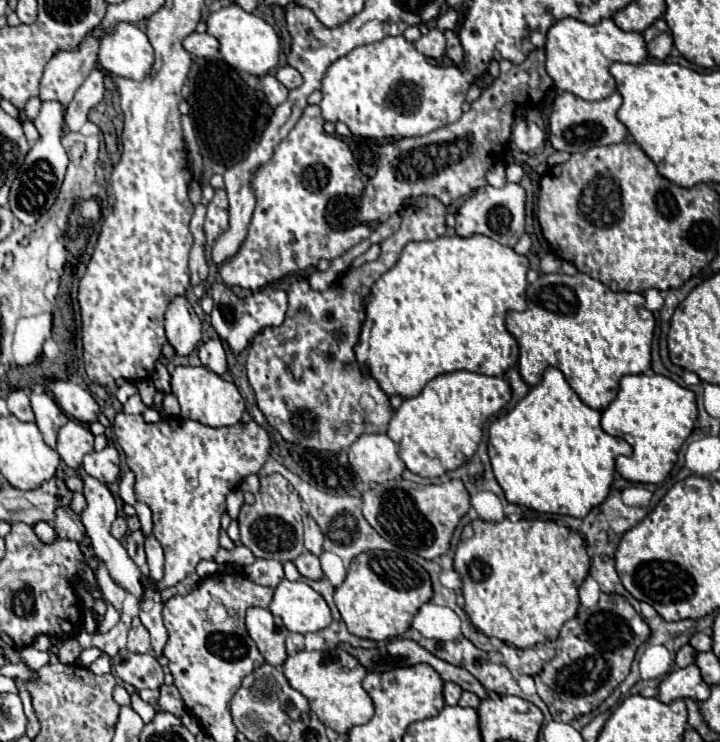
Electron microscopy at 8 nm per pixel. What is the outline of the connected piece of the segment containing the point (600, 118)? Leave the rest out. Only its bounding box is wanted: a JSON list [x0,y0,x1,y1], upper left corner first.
[549,92,627,152]

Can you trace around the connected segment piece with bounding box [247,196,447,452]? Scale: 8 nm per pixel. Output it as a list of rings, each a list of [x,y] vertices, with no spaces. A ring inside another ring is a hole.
[[[415,196],[403,202],[401,210],[401,228],[387,240],[381,242],[381,256],[373,262],[365,262],[363,266],[343,274],[335,280],[331,290],[313,292],[307,280],[299,280],[289,290],[289,308],[285,314],[285,322],[275,328],[263,328],[253,342],[249,344],[247,358],[247,374],[249,382],[255,390],[257,406],[267,418],[267,422],[283,436],[283,440],[309,448],[309,450],[327,450],[341,452],[349,448],[361,434],[379,434],[385,432],[389,420],[393,418],[393,408],[389,404],[389,396],[379,388],[377,380],[365,374],[355,358],[355,346],[359,342],[359,332],[365,322],[365,298],[371,294],[371,286],[375,280],[385,274],[399,258],[401,250],[413,240],[435,240],[445,234],[445,204],[435,196]]]

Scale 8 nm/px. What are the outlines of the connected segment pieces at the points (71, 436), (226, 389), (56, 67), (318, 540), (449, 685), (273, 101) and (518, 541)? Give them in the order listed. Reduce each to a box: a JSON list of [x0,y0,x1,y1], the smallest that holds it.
[[57,420,93,468],[171,366,245,428],[41,32,99,106],[303,516,323,556],[443,682,463,706],[261,74,287,106],[455,520,591,648]]

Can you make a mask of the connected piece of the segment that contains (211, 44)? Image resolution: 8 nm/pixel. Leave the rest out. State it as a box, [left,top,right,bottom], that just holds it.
[183,32,219,58]

